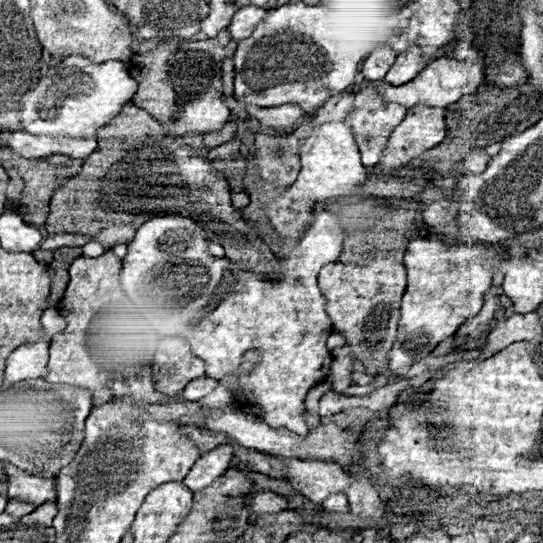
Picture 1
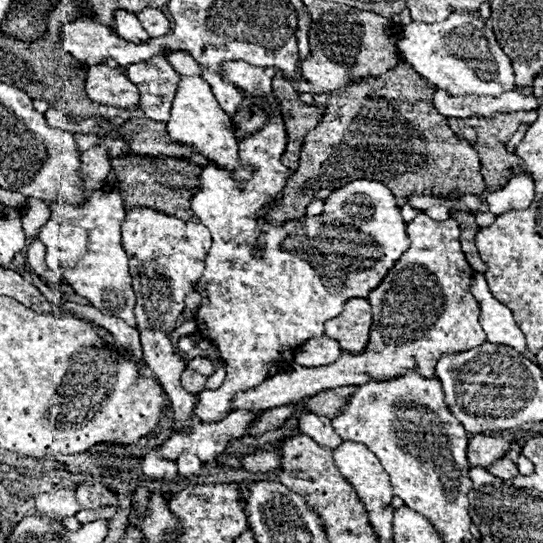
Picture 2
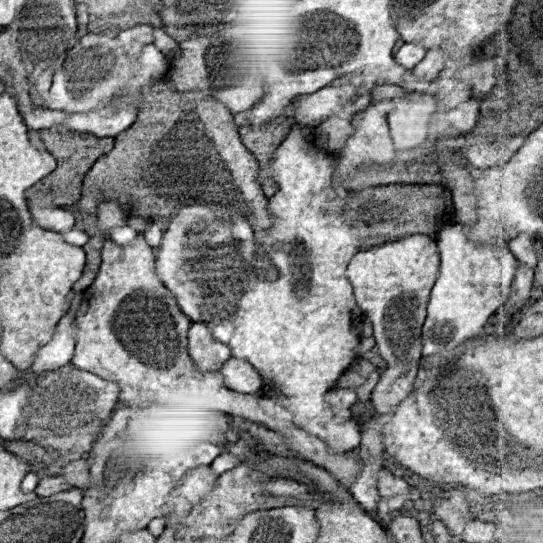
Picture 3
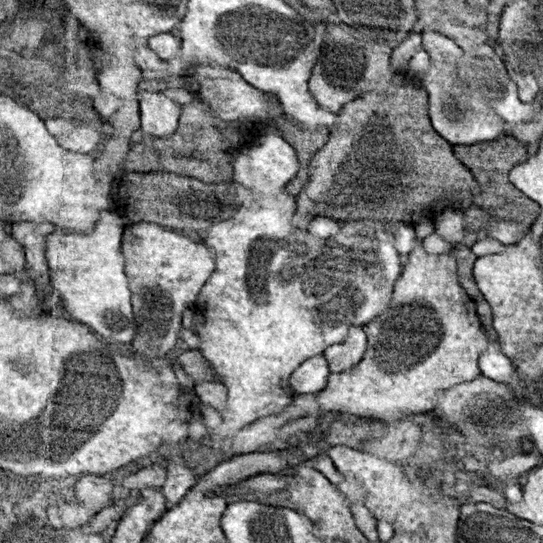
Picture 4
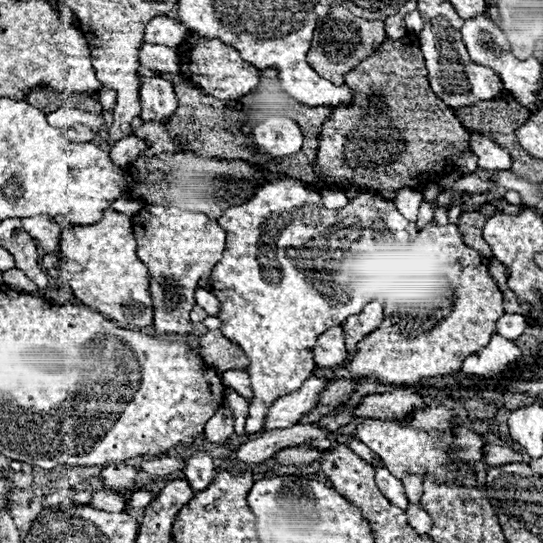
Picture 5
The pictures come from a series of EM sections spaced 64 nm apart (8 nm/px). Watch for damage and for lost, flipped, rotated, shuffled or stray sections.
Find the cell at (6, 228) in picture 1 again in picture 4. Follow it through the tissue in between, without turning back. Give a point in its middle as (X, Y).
(505, 234)

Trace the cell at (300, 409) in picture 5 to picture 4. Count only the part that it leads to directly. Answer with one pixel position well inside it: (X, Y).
(255, 437)

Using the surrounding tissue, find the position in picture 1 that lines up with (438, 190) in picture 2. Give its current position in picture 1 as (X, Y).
(91, 228)

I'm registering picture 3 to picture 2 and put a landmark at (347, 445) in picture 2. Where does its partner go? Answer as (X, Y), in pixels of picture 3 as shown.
(206, 469)

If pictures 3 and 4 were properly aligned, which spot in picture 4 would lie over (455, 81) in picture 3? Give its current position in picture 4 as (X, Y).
(116, 67)

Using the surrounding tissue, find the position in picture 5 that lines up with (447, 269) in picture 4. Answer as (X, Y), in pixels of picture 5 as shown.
(457, 233)

